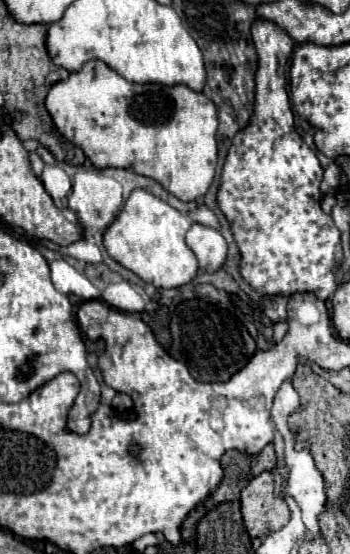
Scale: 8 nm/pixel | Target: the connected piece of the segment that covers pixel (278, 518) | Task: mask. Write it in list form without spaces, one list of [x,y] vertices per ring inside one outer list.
[[[270,471],[260,473],[242,489],[240,503],[250,537],[264,537],[270,531],[282,529],[290,519],[290,509],[276,495],[274,475]]]

